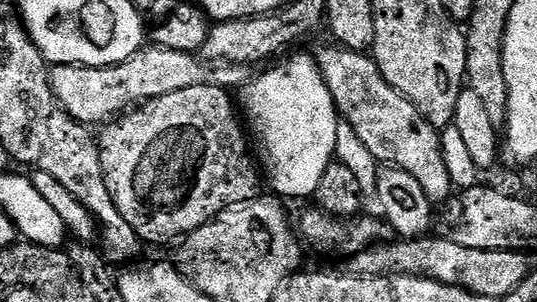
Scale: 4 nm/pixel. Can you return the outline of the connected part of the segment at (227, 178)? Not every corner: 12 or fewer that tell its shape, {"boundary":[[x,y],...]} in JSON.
{"boundary":[[199,83],[98,135],[145,244],[257,198],[237,104]]}

